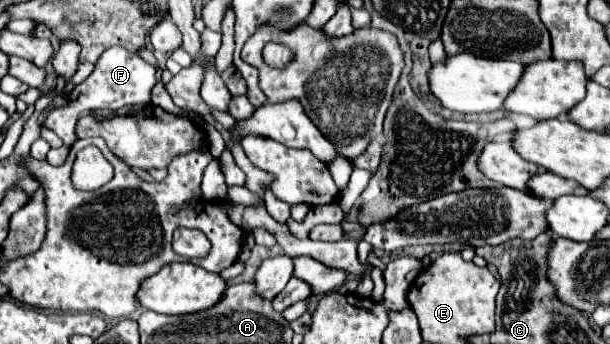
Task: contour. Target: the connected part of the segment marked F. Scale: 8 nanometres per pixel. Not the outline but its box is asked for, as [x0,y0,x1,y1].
[44,46,156,148]

